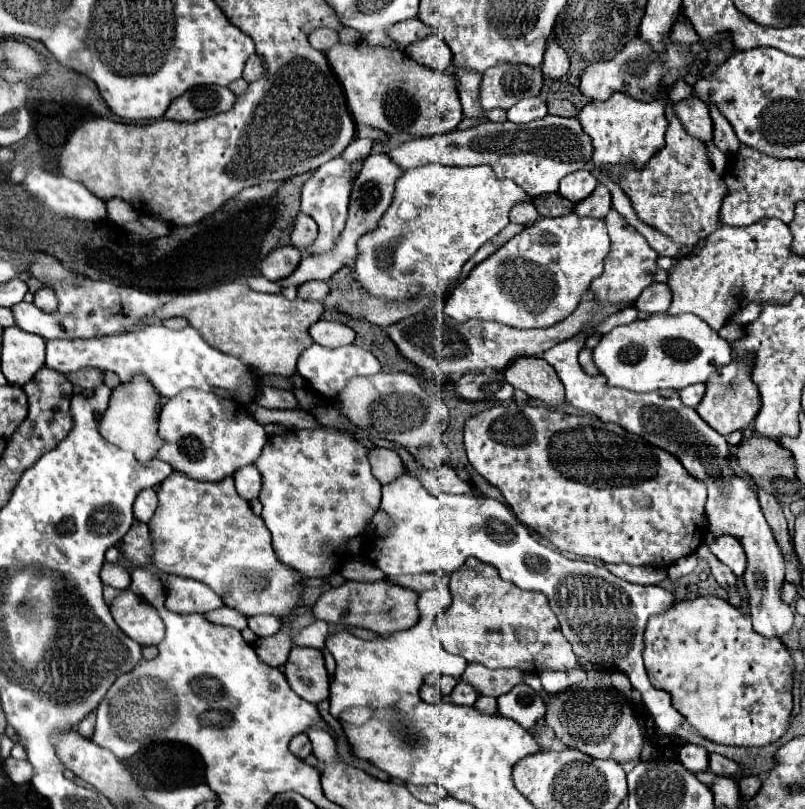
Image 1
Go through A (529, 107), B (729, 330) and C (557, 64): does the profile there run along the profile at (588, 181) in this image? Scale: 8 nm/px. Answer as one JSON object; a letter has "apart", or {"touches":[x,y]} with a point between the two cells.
{"A":"apart","B":"apart","C":"apart"}

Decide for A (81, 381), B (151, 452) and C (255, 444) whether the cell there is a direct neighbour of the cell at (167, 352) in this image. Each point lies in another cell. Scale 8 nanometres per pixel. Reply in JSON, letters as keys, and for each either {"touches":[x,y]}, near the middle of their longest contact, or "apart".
{"A":{"touches":[86,367]},"B":{"touches":[146,380]},"C":{"touches":[190,388]}}

